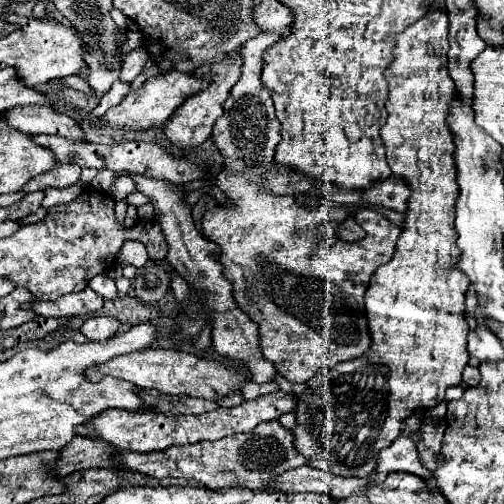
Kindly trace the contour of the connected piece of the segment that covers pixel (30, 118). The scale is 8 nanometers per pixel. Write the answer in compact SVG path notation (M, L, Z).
M24 105L16 107L2 115L2 119L24 133L38 135L38 133L50 133L50 135L62 135L68 139L82 139L84 131L82 127L68 115L58 113L52 107L44 105Z

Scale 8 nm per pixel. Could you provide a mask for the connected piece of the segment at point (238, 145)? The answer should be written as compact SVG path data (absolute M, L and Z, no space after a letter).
M258 33L258 37L246 41L242 45L242 73L236 85L230 91L230 97L224 103L224 115L216 121L212 139L216 141L218 149L224 157L224 171L218 173L216 185L224 191L224 195L236 205L234 209L216 207L204 215L204 235L220 245L222 249L222 273L226 279L232 281L234 301L236 305L250 315L254 323L258 323L260 333L260 351L262 355L272 361L290 383L306 383L316 371L324 365L338 365L342 361L352 361L368 353L372 345L366 313L360 307L352 307L348 303L364 303L366 289L374 271L392 259L396 241L400 237L400 227L392 225L386 219L386 235L370 237L356 243L336 243L334 247L316 247L310 237L294 237L294 231L316 229L320 223L326 221L326 211L330 211L330 201L326 199L322 205L308 209L296 205L294 197L274 197L264 193L254 183L258 173L270 169L270 161L274 159L274 149L280 143L280 123L274 115L272 93L260 81L264 69L264 49L278 41L278 33Z

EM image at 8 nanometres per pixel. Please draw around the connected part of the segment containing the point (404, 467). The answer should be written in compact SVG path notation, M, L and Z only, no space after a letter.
M408 435L396 437L392 445L388 445L378 453L376 469L370 475L370 485L384 481L392 471L406 471L406 473L414 473L424 479L430 479L430 471L426 471L426 467L420 465L416 445Z

